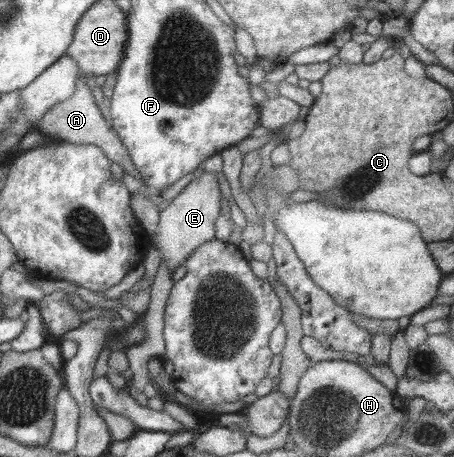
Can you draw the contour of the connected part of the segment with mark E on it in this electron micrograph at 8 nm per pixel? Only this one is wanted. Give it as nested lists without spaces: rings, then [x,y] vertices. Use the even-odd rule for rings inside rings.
[[[203,170],[169,203],[160,209],[157,231],[151,235],[155,246],[162,249],[164,261],[171,271],[184,265],[189,255],[202,243],[215,238],[215,221],[220,215],[220,181],[218,172]]]

